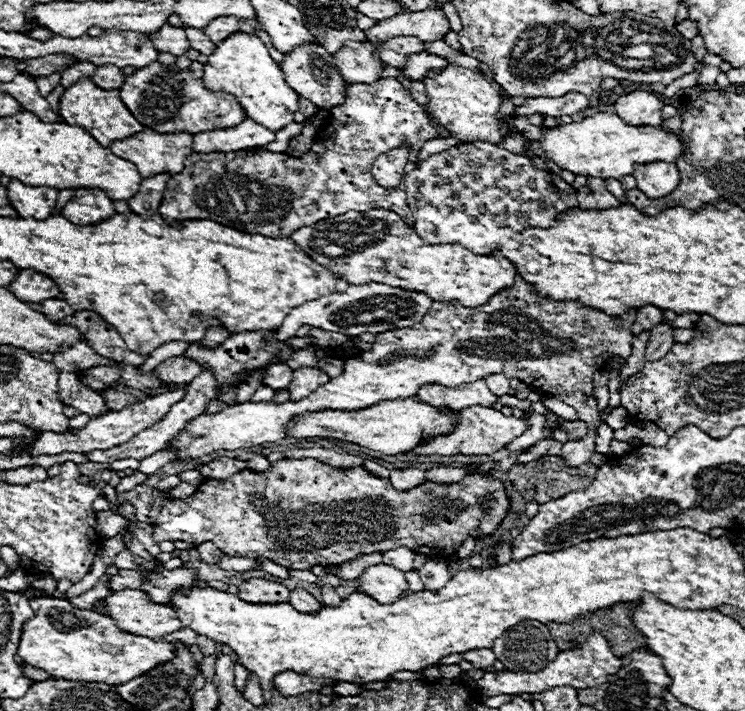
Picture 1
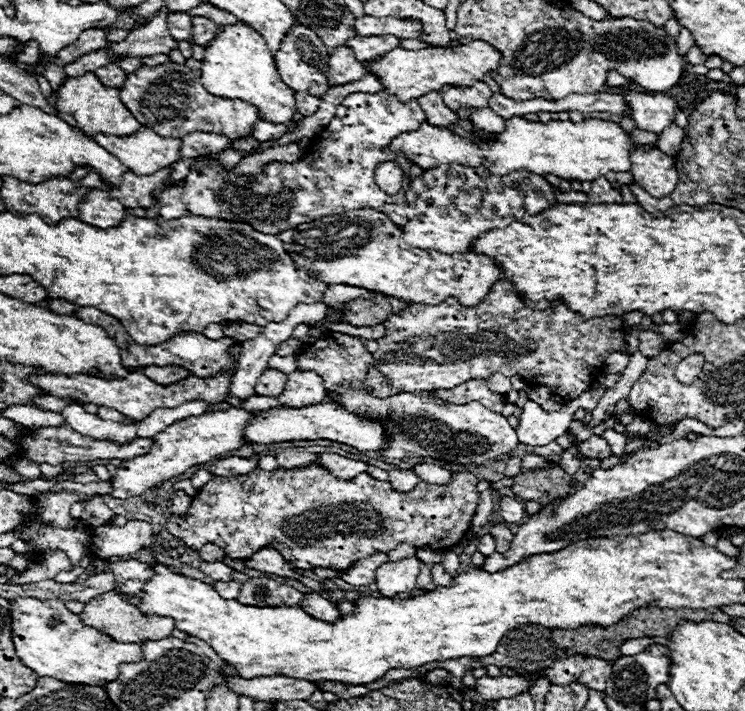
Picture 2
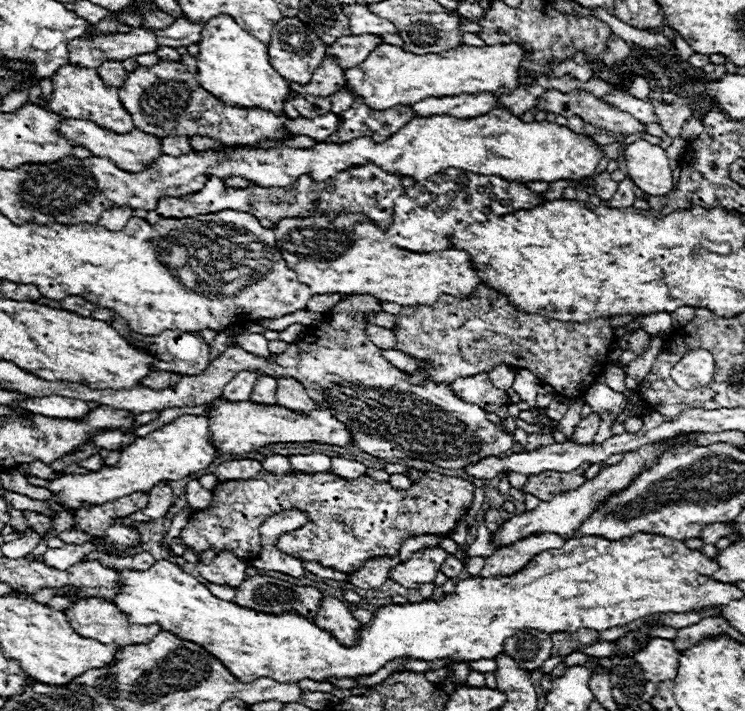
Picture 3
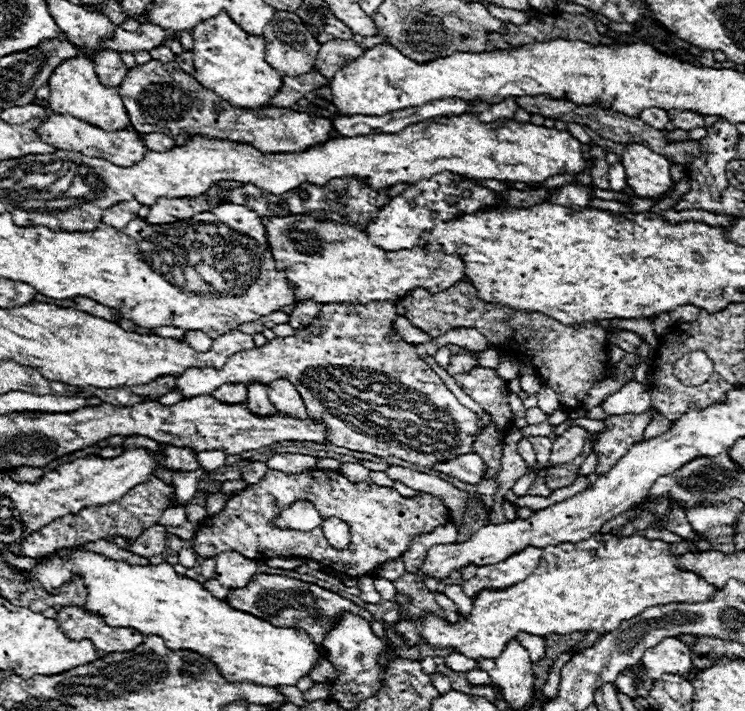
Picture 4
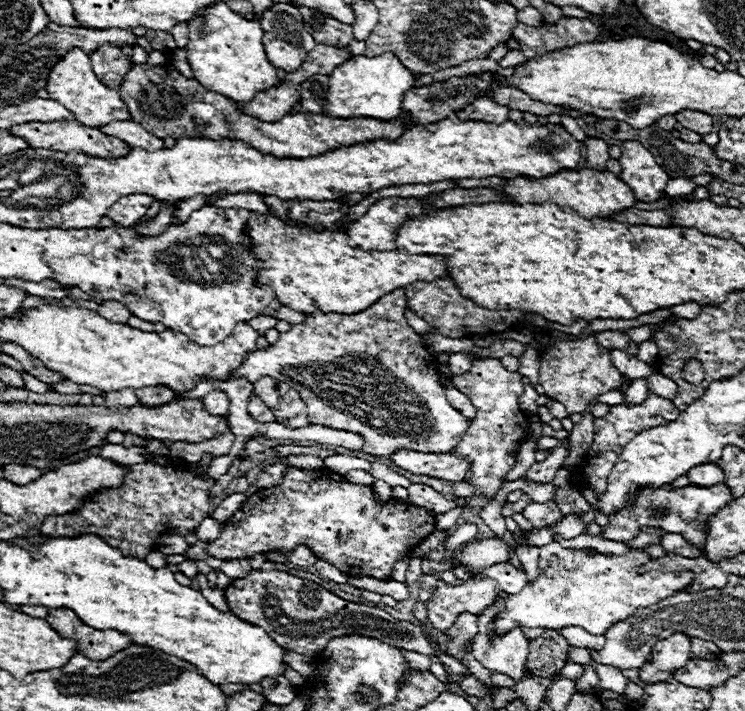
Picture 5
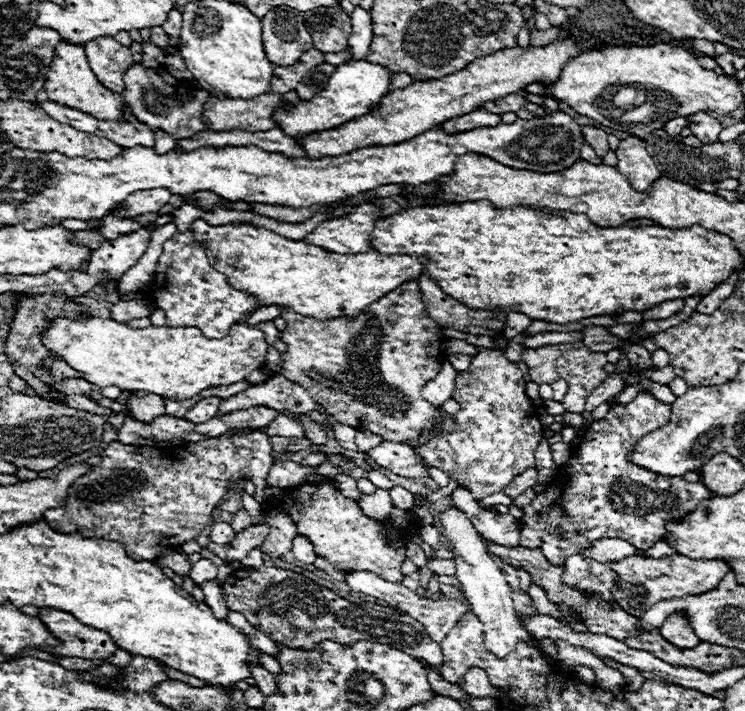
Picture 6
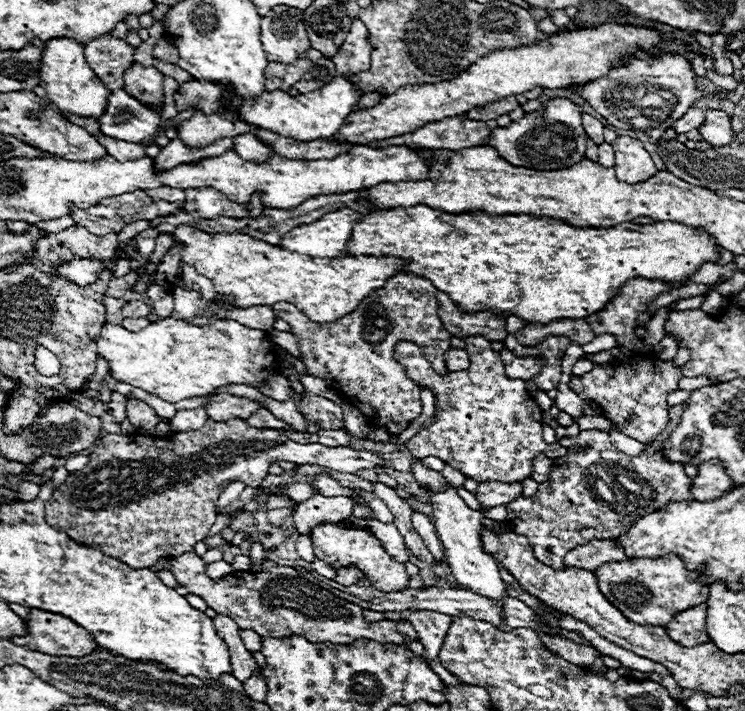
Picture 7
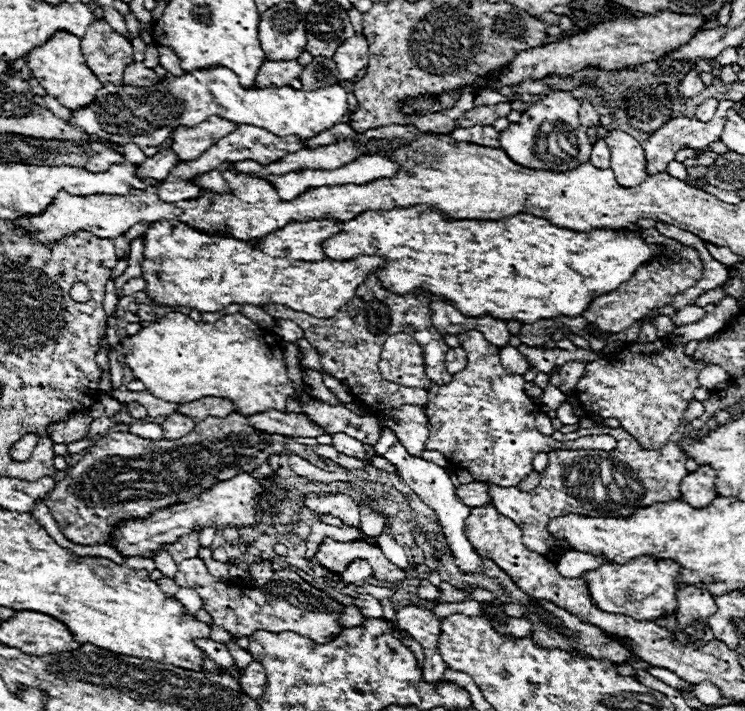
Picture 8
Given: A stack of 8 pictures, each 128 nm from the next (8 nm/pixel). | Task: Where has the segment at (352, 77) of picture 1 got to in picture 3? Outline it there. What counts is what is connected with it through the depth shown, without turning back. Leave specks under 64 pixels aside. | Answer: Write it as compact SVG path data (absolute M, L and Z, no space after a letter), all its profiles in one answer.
M324 58L322 64L318 66L318 70L314 72L312 80L302 86L302 84L290 84L290 96L294 98L296 94L312 94L312 96L332 96L334 92L342 90L344 86L344 68L340 68L332 58Z

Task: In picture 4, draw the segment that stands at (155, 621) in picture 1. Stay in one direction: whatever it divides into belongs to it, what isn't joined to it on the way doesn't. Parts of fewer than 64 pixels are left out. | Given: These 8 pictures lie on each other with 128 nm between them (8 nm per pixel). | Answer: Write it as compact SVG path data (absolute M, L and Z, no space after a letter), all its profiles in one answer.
M66 606L58 610L58 626L70 640L90 640L98 652L124 652L142 642L142 636L132 628L112 628L102 618L88 614L80 606Z

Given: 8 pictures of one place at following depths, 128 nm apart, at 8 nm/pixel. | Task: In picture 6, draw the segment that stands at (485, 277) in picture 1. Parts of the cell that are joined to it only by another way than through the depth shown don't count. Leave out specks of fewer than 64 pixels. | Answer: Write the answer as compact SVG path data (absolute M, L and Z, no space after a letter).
M198 218L192 222L190 230L198 242L206 244L206 252L210 252L214 268L230 276L232 288L258 296L262 306L290 306L298 314L314 320L330 320L362 312L380 296L392 292L408 280L418 278L428 262L422 260L422 256L386 256L380 252L334 254L304 240L288 240L266 228L246 224L210 226Z

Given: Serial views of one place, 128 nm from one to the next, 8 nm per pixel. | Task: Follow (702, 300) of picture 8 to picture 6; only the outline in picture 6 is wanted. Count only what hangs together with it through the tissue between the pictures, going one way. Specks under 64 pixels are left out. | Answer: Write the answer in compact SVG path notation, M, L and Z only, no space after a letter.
M666 300L666 302L658 304L658 308L644 312L644 320L664 320L664 318L680 312L682 306L684 306L684 300Z

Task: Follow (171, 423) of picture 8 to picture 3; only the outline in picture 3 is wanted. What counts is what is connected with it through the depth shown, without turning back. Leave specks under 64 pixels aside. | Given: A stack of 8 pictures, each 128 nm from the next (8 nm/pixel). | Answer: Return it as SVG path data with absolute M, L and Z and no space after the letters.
M240 372L238 376L234 376L234 380L230 380L230 384L226 384L226 388L222 388L222 396L230 402L250 400L256 378L258 378L258 374L254 374L254 372Z

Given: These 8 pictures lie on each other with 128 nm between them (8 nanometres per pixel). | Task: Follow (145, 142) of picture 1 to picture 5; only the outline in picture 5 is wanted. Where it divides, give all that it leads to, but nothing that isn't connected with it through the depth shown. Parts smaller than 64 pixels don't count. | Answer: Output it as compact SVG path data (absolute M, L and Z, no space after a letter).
M22 122L22 124L14 124L10 128L10 132L14 136L24 138L30 148L50 148L50 150L58 150L58 152L86 152L88 156L126 156L130 152L130 146L124 144L122 140L102 134L98 128L90 128L90 126L80 126L78 122Z

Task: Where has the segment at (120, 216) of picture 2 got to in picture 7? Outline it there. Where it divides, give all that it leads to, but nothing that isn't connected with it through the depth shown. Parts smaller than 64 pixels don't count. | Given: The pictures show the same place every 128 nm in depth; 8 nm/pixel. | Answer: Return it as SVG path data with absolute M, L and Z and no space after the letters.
M170 188L146 190L146 194L152 200L166 200L166 202L184 202L184 198L186 198L186 192L178 192L178 190L170 190Z

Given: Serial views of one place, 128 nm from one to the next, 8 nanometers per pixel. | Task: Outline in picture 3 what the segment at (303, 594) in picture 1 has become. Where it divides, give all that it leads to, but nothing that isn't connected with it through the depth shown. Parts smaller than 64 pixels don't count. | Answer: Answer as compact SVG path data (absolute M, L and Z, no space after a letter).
M326 596L322 606L314 618L314 624L324 632L330 632L342 646L356 646L358 644L358 630L362 624L352 616L348 606L336 598Z

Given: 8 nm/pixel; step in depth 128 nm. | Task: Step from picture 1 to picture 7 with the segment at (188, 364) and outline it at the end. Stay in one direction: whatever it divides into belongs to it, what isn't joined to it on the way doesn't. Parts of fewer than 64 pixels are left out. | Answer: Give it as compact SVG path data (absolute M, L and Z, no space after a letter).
M136 398L128 400L128 404L126 404L126 416L134 424L134 428L136 428L138 434L152 434L154 426L160 420L158 414L146 402L136 400Z

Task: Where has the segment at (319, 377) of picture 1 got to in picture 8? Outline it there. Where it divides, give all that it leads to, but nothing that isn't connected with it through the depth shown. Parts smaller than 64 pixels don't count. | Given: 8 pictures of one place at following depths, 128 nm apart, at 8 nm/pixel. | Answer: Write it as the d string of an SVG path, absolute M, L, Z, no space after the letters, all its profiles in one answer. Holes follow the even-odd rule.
M202 398L202 400L194 400L194 402L188 402L188 404L178 404L176 412L182 412L184 416L190 416L192 420L204 420L208 416L218 416L218 418L224 418L228 416L230 412L236 412L234 404L230 400L224 400L224 398ZM342 432L334 434L332 440L334 440L332 446L334 446L338 452L342 452L342 454L346 454L346 456L352 456L352 458L358 458L358 460L362 460L362 462L368 462L364 444L362 444L360 440L356 440L356 438L348 436L348 434L342 434Z

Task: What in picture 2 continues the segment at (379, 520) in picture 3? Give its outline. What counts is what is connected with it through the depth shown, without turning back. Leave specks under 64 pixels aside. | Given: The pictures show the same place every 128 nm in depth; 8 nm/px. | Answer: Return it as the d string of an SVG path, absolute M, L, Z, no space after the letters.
M322 466L306 468L278 468L272 472L254 470L246 476L212 478L200 494L192 500L188 512L180 518L170 516L166 530L180 538L188 548L200 550L204 544L220 546L226 556L246 560L260 548L272 544L294 568L332 568L348 570L356 560L372 556L376 552L390 552L400 542L408 542L416 548L432 546L436 550L448 550L456 546L470 528L470 520L476 512L478 478L470 472L458 472L448 484L420 482L412 492L398 492L390 482L380 482L366 472L352 480L338 480Z

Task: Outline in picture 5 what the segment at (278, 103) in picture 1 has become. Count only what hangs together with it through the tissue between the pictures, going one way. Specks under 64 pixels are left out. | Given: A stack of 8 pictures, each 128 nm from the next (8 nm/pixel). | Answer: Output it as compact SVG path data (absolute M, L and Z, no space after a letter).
M216 2L194 14L188 22L188 44L184 50L194 70L194 78L204 88L222 92L234 102L250 102L258 92L274 88L280 82L278 70L266 58L258 20L240 16L224 2Z

